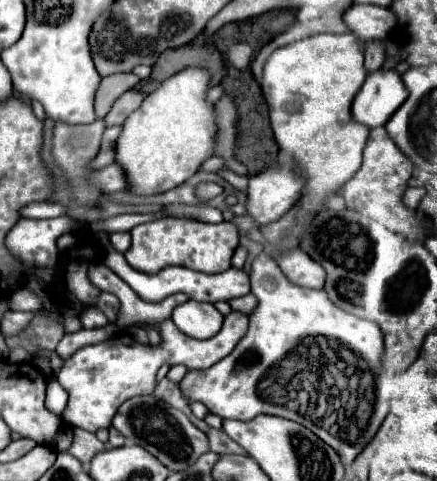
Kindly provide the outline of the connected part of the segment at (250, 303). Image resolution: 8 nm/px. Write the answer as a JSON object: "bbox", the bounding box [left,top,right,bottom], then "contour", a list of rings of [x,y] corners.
{"bbox":[230,295,254,313],"contour":[[[244,295],[244,297],[240,297],[240,299],[234,299],[234,301],[230,301],[230,305],[232,305],[232,309],[236,309],[236,311],[242,311],[242,313],[250,313],[252,309],[254,309],[254,295]]]}

